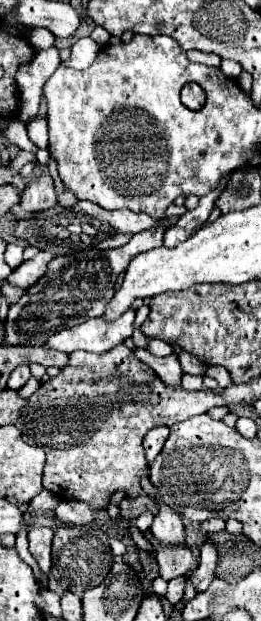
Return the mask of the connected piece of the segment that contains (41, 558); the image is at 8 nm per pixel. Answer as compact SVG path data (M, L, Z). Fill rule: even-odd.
M36 527L36 529L30 529L30 533L28 533L30 553L34 555L34 559L38 561L40 569L46 575L50 573L50 565L52 565L52 557L50 557L52 535L54 535L54 531L50 527Z

